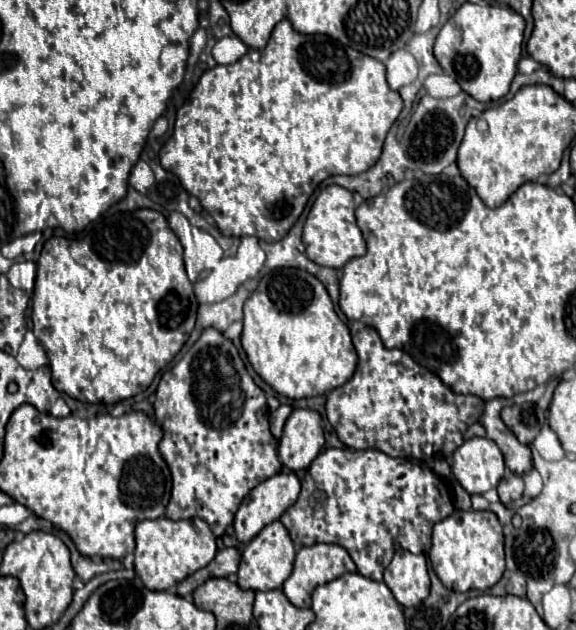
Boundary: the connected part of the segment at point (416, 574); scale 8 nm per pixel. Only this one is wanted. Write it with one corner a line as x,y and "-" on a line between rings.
397,550
391,564
385,568
385,584
401,606
409,608
421,604
429,594
425,556
411,554
409,550

